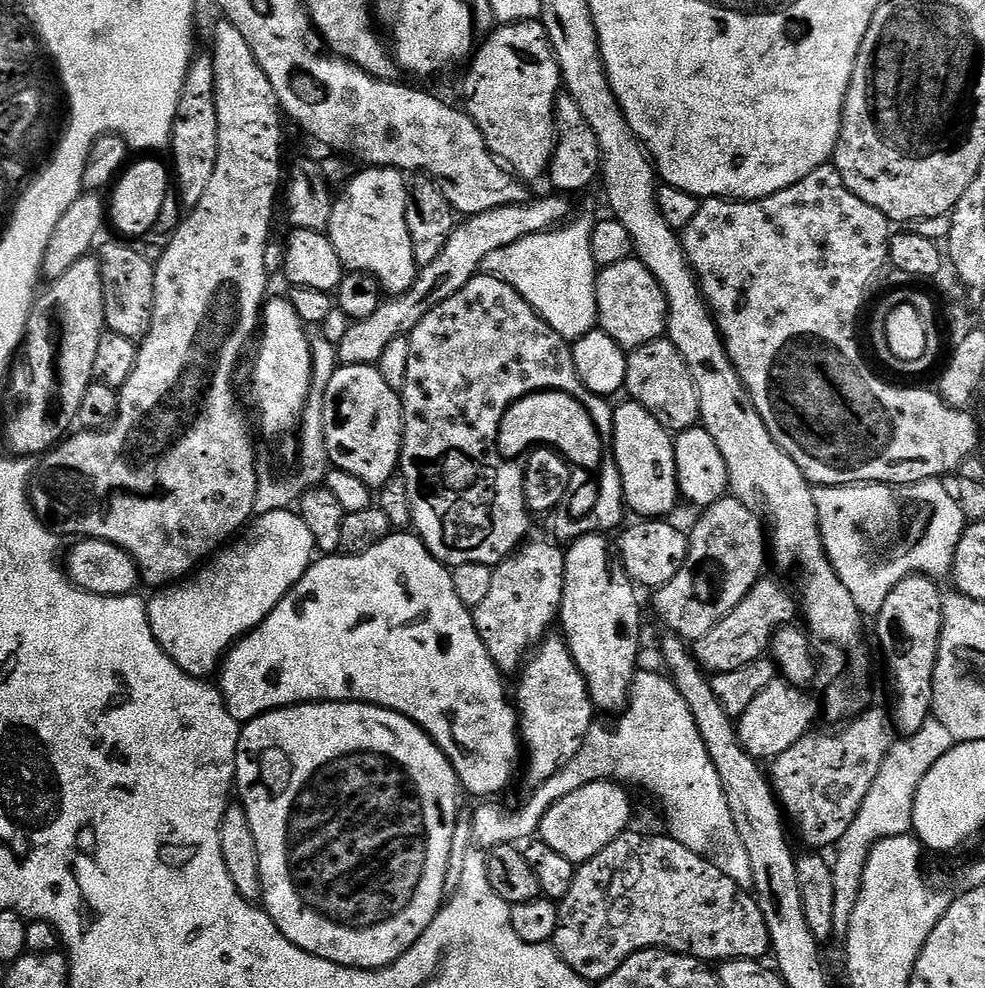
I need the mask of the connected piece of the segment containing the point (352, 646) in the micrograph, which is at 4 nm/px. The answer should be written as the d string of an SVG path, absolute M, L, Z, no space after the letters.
M408 530L393 531L382 542L370 546L364 552L355 554L324 554L313 562L300 581L288 591L282 602L247 636L236 641L228 649L228 655L219 669L218 687L224 693L228 713L241 722L253 720L263 712L272 712L275 708L291 708L294 704L311 704L330 700L354 700L365 704L377 704L380 708L389 708L406 718L410 718L428 735L446 754L454 766L460 787L465 793L480 798L496 798L500 791L512 780L516 772L516 763L522 760L522 741L518 731L518 713L510 699L510 692L504 689L505 677L498 665L492 661L478 630L472 621L472 612L461 602L454 590L452 573L440 561L435 560L419 536Z

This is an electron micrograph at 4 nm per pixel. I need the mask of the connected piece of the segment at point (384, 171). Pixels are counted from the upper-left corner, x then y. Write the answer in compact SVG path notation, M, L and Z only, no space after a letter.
M368 166L356 177L343 185L344 193L335 197L330 222L326 234L338 250L338 258L344 263L348 272L365 272L380 283L381 289L389 297L401 296L410 286L414 286L418 265L414 258L414 250L410 242L410 230L406 226L406 194L408 185L406 176L399 168L377 168Z

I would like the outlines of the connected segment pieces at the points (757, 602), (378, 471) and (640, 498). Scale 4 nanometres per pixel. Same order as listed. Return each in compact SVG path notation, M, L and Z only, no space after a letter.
M762 578L750 594L730 610L702 639L695 641L694 655L700 667L708 674L733 672L750 662L761 659L769 651L776 629L793 623L798 616L798 600L776 580Z
M371 364L337 367L329 385L326 386L324 400L324 434L325 448L328 451L328 462L332 468L340 468L354 478L362 478L366 486L373 490L384 487L392 477L397 475L400 467L400 451L404 445L404 405L399 391L388 385L386 377L379 367Z
M635 402L616 404L612 417L614 430L610 451L615 454L618 470L622 474L624 503L637 512L640 518L664 518L676 508L681 499L680 487L676 481L676 446L673 433L663 428L646 410Z

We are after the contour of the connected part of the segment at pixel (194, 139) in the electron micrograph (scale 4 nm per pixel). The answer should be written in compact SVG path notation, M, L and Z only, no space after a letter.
M197 55L188 65L188 78L172 127L171 152L175 191L176 188L180 191L180 200L185 204L185 209L191 210L200 201L202 194L206 194L206 186L210 186L210 178L214 174L214 162L218 162L216 75L211 55Z

